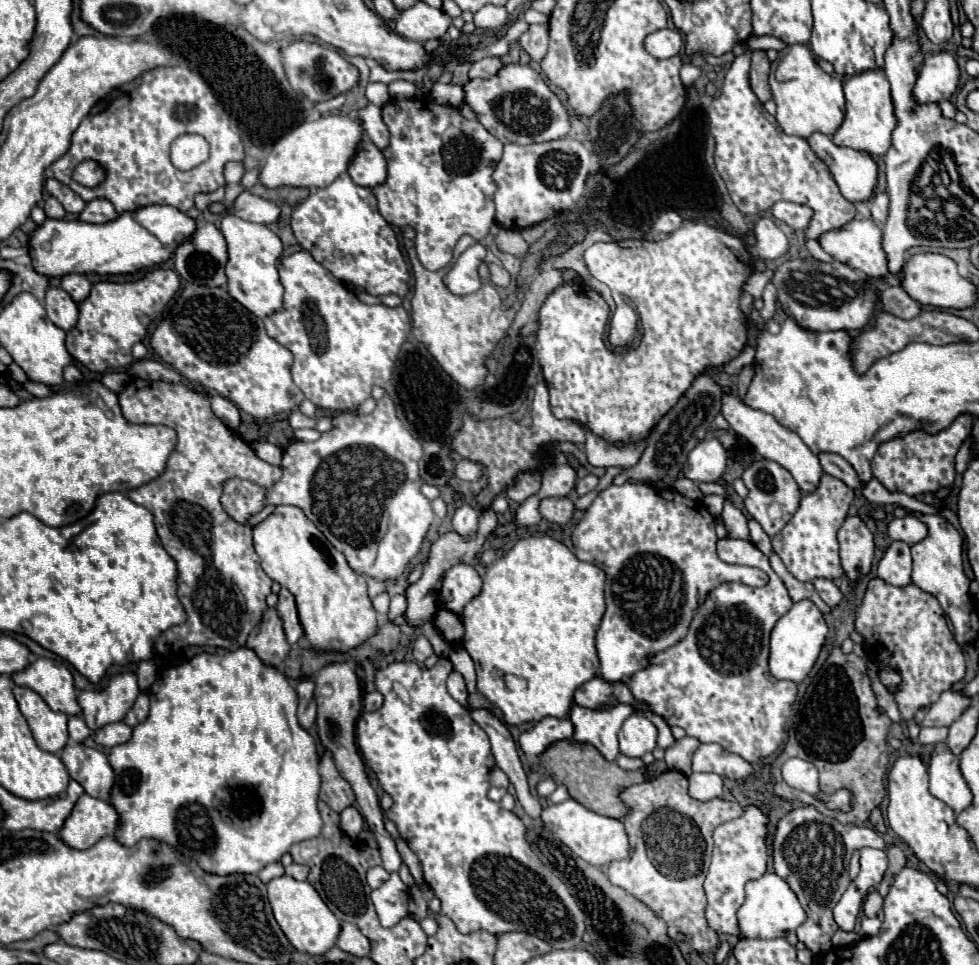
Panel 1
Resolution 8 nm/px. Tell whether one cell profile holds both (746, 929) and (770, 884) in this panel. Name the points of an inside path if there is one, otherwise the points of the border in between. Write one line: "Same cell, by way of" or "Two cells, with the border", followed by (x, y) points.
Same cell, by way of (764, 913)

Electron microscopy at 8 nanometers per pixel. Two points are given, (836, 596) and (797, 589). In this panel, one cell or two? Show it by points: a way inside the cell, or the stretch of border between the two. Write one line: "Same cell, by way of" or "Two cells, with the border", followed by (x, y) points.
Two cells, with the border (812, 582), (814, 584), (814, 587), (816, 588), (816, 591), (818, 591), (820, 597), (824, 600), (824, 603), (827, 603), (833, 610)

